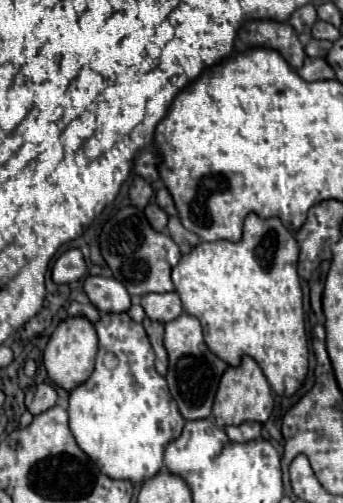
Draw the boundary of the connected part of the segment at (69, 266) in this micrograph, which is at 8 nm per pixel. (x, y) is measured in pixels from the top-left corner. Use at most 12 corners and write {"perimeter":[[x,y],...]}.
{"perimeter":[[67,249],[53,265],[55,283],[79,281],[87,273],[83,253]]}

